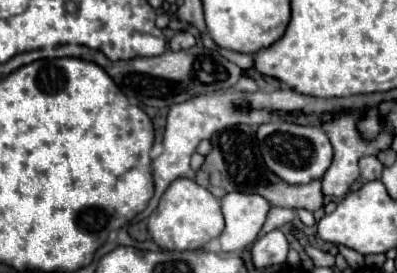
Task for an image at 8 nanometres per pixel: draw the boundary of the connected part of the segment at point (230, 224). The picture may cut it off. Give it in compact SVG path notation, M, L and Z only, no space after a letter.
M231 193L221 201L225 215L225 229L219 235L221 251L239 253L257 239L271 205L261 195L247 193Z

